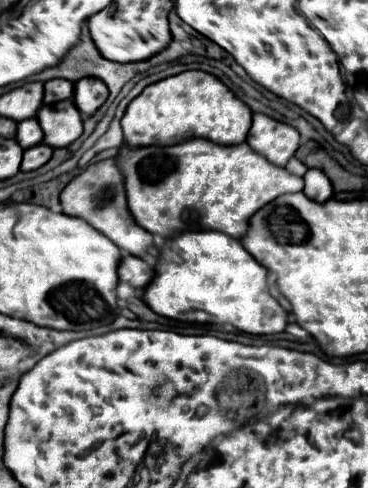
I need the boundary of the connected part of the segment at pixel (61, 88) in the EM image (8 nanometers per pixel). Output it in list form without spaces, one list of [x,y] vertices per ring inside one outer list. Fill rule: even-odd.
[[[51,80],[45,82],[45,98],[43,104],[53,104],[59,100],[73,98],[73,84],[69,80]]]

